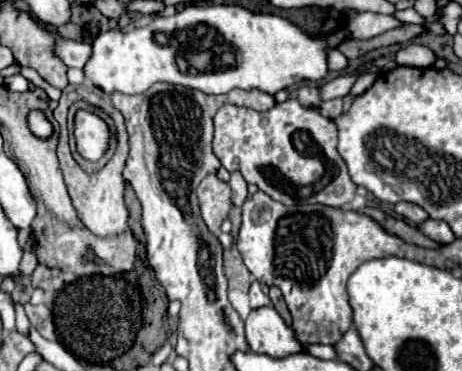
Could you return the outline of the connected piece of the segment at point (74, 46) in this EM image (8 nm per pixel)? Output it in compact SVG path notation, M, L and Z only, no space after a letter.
M56 37L56 45L54 45L54 55L66 65L66 67L84 67L84 61L88 59L88 53L92 51L92 47L88 43L78 43L72 39L62 39Z

